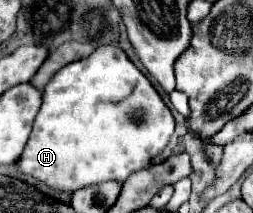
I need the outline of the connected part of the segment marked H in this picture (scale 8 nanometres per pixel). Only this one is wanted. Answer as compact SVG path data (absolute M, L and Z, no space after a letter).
M102 45L90 57L68 63L68 67L62 67L52 77L44 89L42 107L34 119L30 139L16 161L16 169L62 193L74 193L82 187L106 181L126 183L128 175L152 165L154 155L158 157L164 151L172 133L174 117L152 83L136 69L120 47Z

